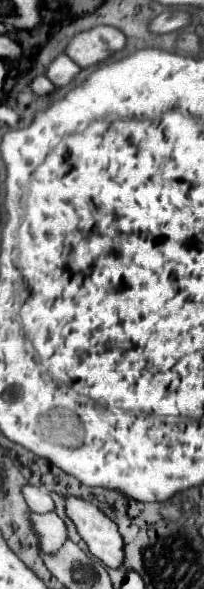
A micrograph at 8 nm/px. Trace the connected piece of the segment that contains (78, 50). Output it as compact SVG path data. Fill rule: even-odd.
M94 27L90 31L78 33L68 49L66 55L80 63L80 67L92 67L106 61L112 53L122 51L126 47L126 37L116 27Z

